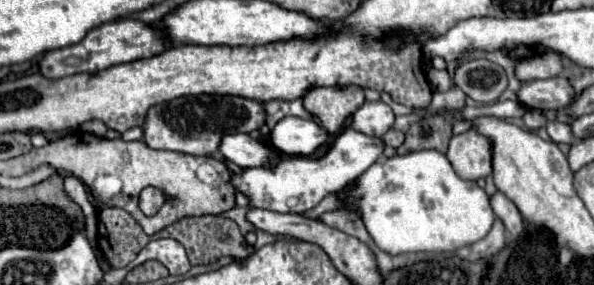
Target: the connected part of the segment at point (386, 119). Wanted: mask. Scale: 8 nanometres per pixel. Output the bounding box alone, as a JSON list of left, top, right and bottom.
[350,101,394,137]

